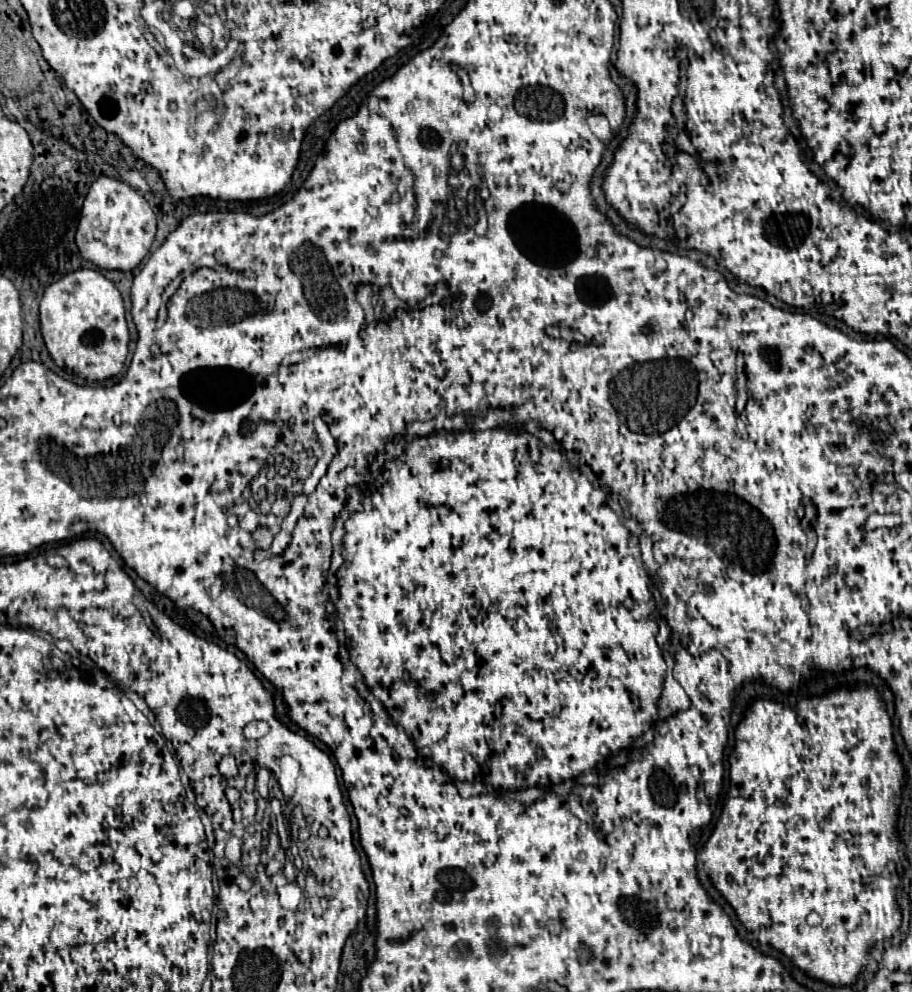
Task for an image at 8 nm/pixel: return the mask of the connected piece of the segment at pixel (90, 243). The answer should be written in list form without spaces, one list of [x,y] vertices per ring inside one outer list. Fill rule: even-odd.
[[[99,177],[89,187],[75,235],[75,243],[85,259],[101,269],[131,271],[149,253],[153,239],[155,213],[137,189],[111,177]]]

